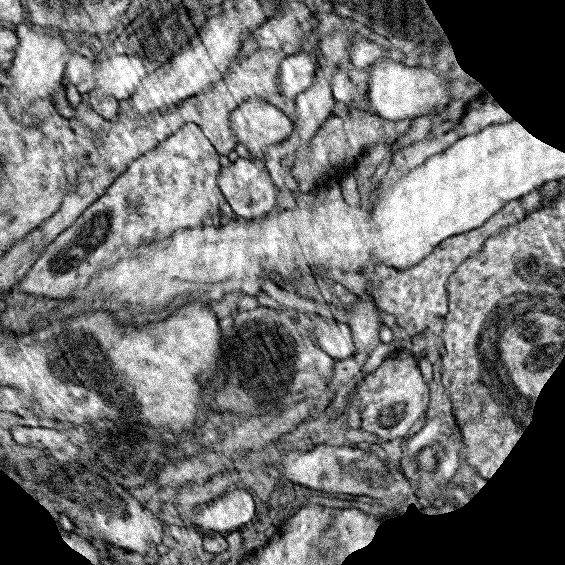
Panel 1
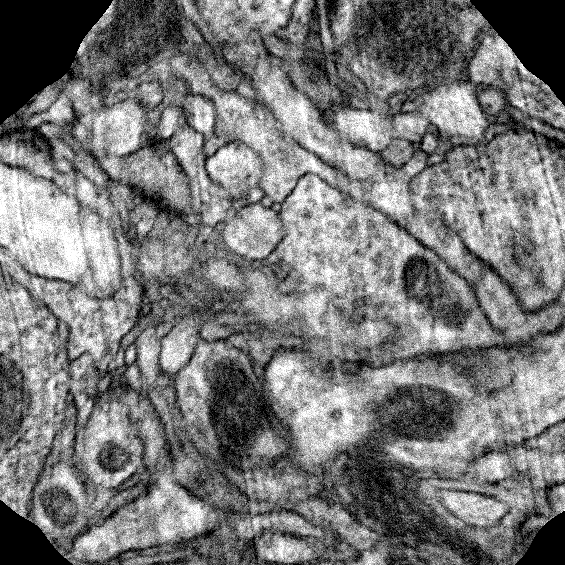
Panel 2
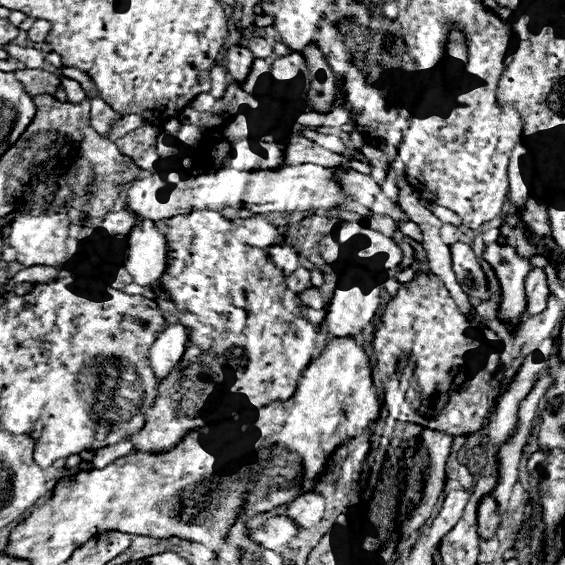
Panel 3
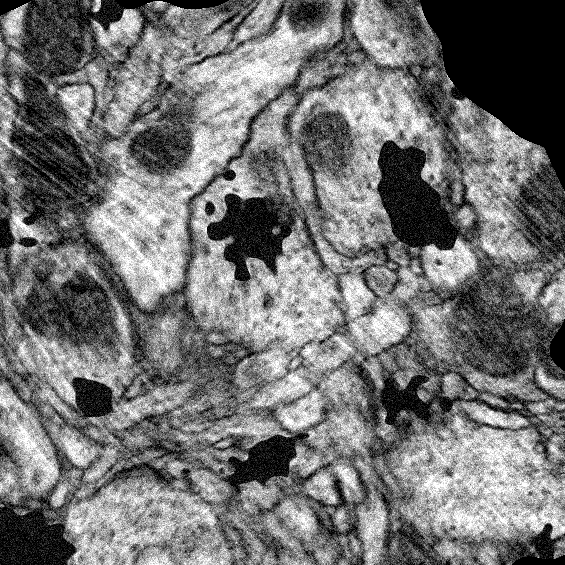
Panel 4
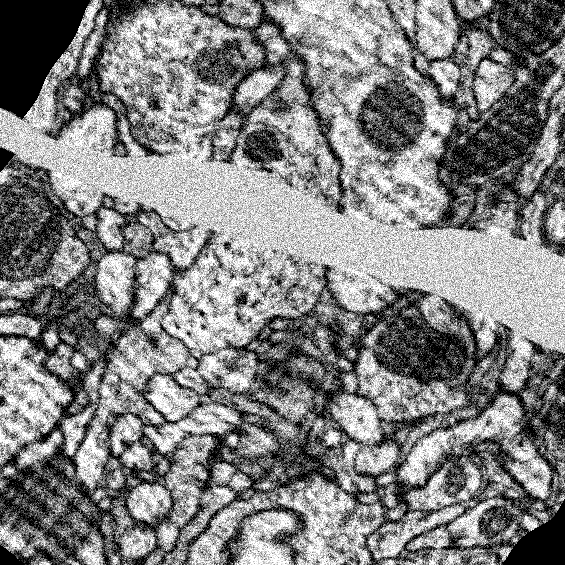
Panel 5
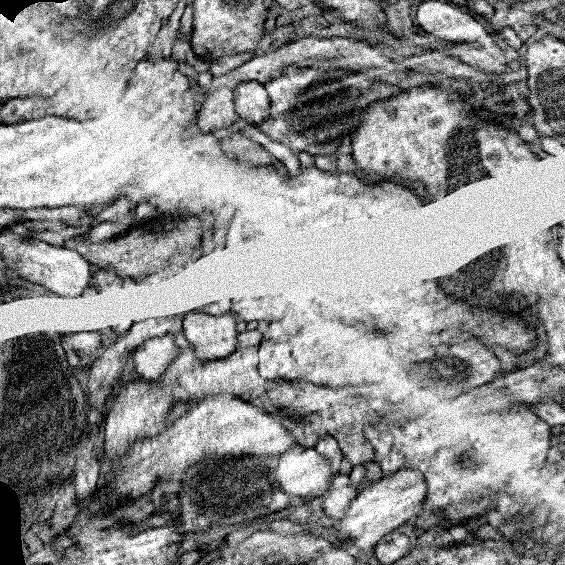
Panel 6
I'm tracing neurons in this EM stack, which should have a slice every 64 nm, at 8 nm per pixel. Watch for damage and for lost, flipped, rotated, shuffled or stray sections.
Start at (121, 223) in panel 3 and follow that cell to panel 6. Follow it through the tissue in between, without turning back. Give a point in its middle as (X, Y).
(342, 495)

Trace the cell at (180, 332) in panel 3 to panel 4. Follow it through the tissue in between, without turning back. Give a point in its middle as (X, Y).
(301, 176)

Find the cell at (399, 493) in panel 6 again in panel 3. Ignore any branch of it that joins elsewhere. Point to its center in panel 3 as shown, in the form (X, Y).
(42, 241)

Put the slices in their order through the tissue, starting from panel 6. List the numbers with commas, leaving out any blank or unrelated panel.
6, 1, 2, 5, 4, 3

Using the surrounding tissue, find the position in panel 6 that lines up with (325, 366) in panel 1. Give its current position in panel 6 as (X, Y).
(275, 82)

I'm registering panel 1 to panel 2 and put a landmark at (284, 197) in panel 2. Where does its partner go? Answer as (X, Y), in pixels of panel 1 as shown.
(216, 148)

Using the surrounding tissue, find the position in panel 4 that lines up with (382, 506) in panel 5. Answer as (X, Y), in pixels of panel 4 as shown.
(67, 504)

